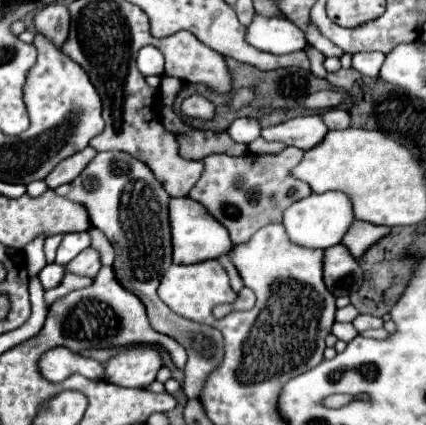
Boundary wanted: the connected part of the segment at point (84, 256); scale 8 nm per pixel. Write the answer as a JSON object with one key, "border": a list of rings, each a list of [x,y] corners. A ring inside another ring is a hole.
{"border":[[[85,249],[81,251],[73,261],[69,261],[65,265],[65,271],[69,273],[75,273],[79,277],[95,277],[97,271],[101,269],[101,261],[99,261],[99,253],[95,249]]]}

